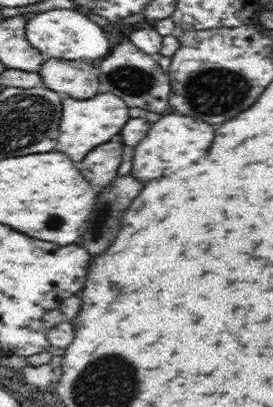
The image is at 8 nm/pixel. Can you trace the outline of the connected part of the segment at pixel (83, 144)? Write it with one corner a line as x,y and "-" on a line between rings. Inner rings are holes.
97,93
93,98
62,99
62,117
57,138
57,150
65,152
71,160
83,160
91,149
113,140
130,119
129,105
113,93

